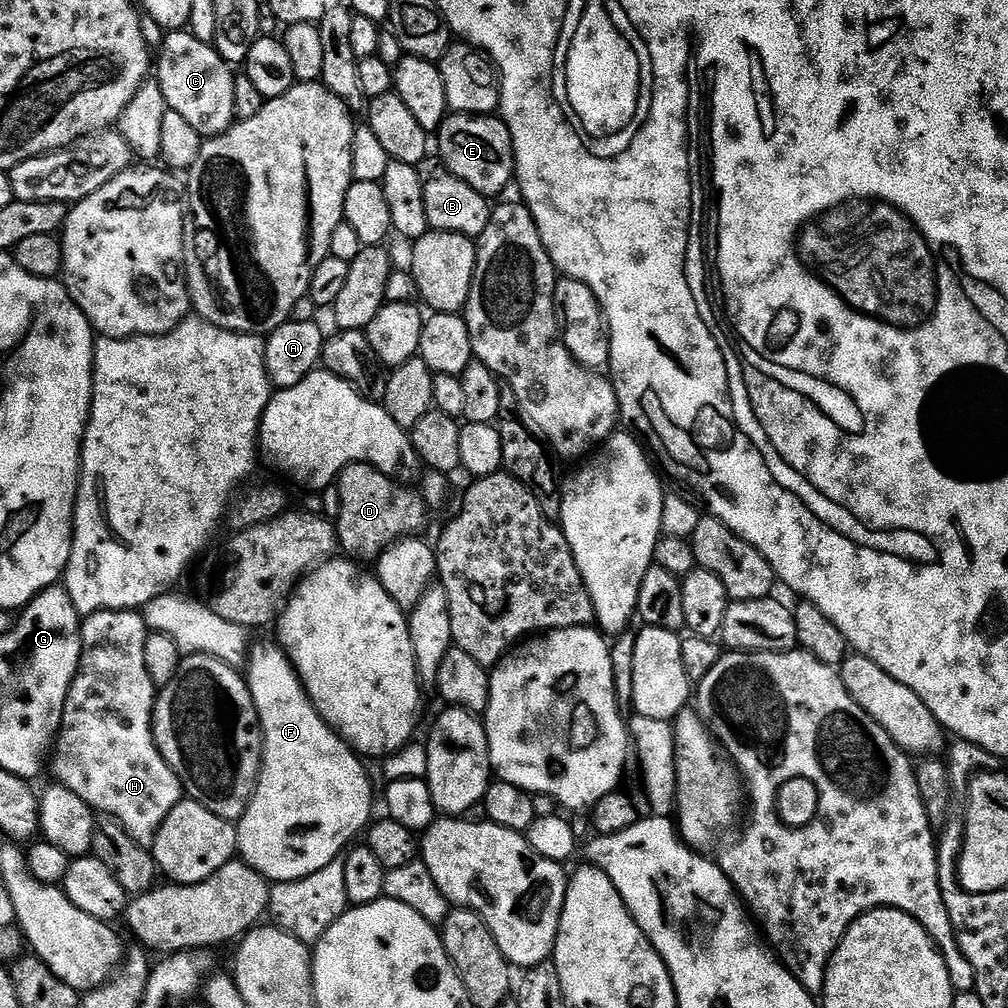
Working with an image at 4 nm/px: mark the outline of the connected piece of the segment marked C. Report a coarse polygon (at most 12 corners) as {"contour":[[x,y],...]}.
{"contour":[[169,31],[154,79],[201,138],[236,120],[236,76],[212,44]]}

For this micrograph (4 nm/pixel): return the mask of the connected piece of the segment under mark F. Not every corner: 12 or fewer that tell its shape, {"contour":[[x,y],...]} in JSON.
{"contour":[[287,652],[246,661],[264,733],[239,859],[268,881],[341,859],[372,780]]}

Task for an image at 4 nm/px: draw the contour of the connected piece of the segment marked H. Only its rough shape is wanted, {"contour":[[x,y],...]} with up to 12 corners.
{"contour":[[80,629],[55,779],[151,846],[182,799],[154,735],[150,629]]}

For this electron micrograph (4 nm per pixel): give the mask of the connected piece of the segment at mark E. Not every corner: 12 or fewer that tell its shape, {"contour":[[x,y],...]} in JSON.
{"contour":[[449,114],[445,168],[495,198],[516,175],[512,135],[492,114]]}

